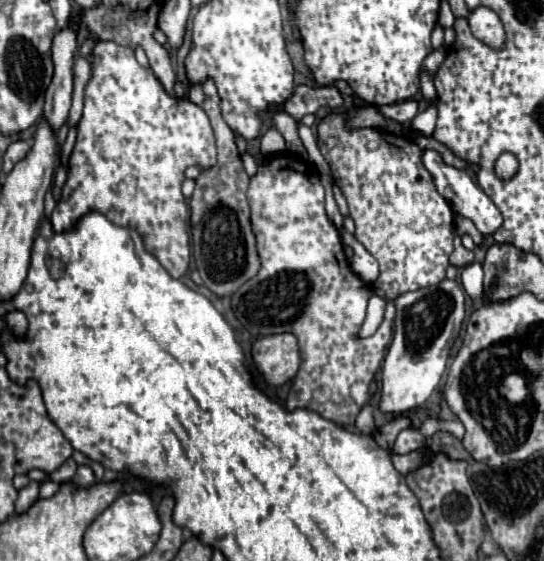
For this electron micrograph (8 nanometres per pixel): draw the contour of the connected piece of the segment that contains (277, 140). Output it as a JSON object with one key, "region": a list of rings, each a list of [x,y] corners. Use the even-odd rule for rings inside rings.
{"region":[[[269,129],[261,138],[261,152],[265,155],[283,153],[286,149],[285,140],[275,129]]]}

